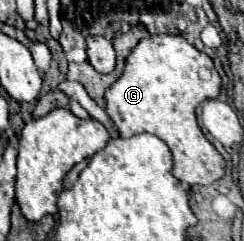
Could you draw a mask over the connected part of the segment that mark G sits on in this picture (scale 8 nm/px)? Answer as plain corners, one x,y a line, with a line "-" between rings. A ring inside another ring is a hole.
152,35
140,39
138,45
126,57
122,75
104,93
106,101
104,109
108,117
114,121
120,137
132,137
136,133
152,133
158,139
162,139
172,151
174,159
172,175
178,181
188,185
210,185
224,175
224,159
200,131
194,111
198,103
202,103
208,97
218,97
218,93
220,93
220,75
206,53
198,51
182,35

